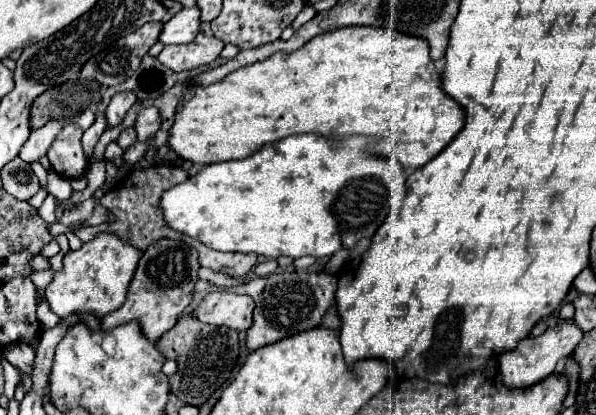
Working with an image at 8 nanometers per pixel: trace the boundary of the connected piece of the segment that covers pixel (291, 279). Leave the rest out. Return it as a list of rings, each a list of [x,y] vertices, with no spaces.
[[[275,272],[265,278],[253,278],[251,282],[241,284],[241,286],[225,287],[225,290],[247,294],[255,300],[253,326],[247,330],[247,348],[257,350],[265,344],[271,344],[281,338],[315,328],[335,300],[337,276],[309,274],[309,272],[301,272],[301,274],[299,272],[281,272],[281,274]]]

